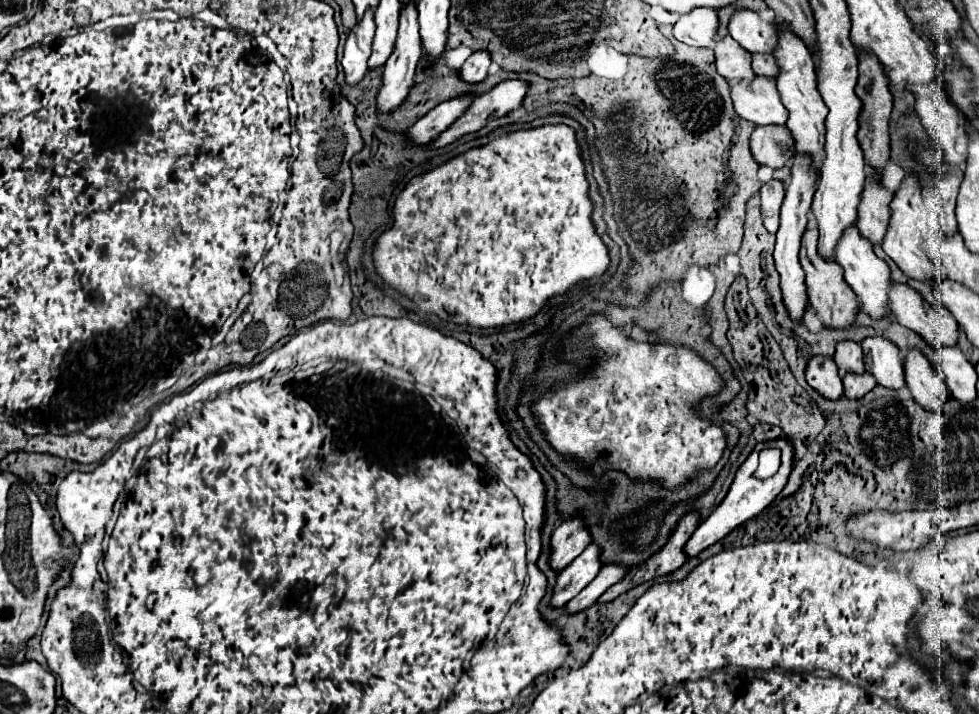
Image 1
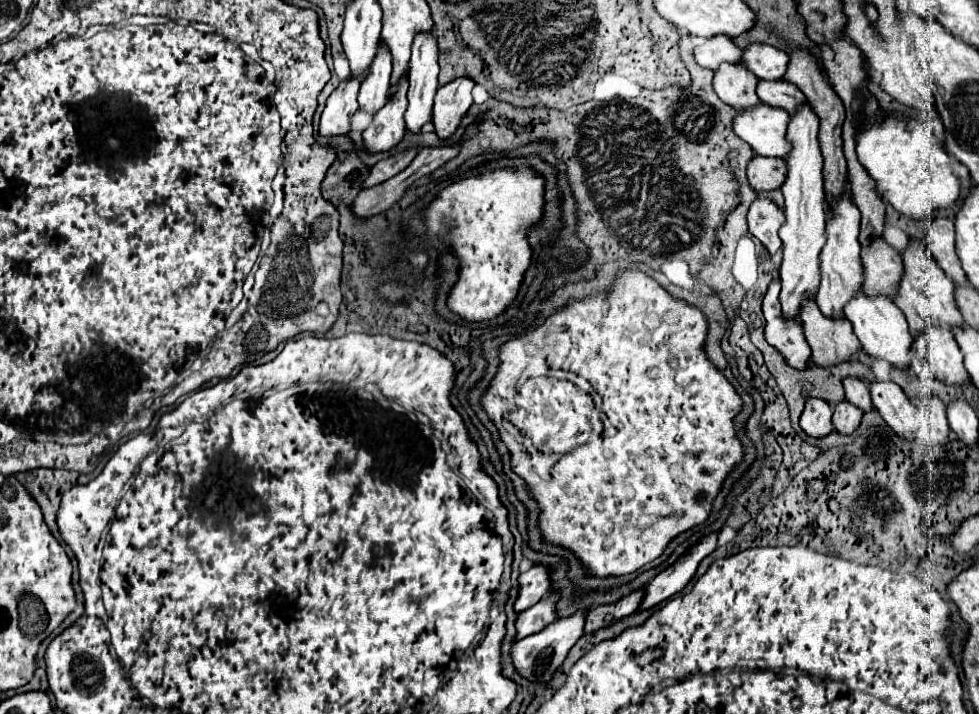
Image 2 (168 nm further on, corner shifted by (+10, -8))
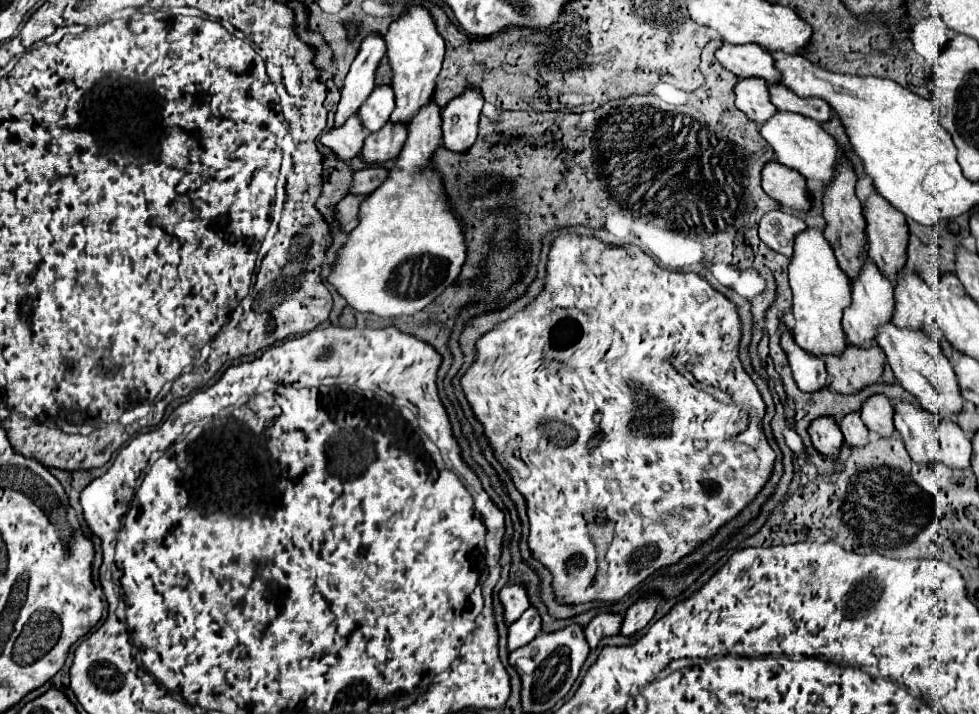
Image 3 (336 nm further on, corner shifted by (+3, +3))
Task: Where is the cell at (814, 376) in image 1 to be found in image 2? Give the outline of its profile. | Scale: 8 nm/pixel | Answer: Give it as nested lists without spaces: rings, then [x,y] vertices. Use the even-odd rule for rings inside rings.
[[[808,399],[806,409],[800,417],[800,427],[808,437],[826,437],[834,431],[832,427],[832,409],[822,399]]]

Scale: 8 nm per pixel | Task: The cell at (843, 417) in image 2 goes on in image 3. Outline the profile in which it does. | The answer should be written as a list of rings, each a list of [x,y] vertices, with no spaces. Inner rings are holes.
[[[849,412],[847,416],[843,416],[839,420],[839,426],[845,436],[845,442],[849,442],[851,446],[865,446],[867,444],[869,430],[865,428],[865,424],[861,420],[861,412]]]

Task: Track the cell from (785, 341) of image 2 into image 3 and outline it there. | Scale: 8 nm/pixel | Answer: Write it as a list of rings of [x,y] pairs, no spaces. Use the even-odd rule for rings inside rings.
[[[781,318],[779,334],[781,334],[781,346],[789,358],[797,386],[803,392],[815,392],[817,388],[823,388],[827,384],[827,370],[823,358],[799,348],[799,344],[793,340],[791,330],[785,326],[783,318]]]

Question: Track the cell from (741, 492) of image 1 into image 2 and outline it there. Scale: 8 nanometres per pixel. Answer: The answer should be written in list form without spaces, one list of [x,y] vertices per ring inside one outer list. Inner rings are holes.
[[[712,533],[708,537],[704,537],[694,549],[690,549],[676,565],[668,567],[666,571],[662,571],[660,575],[656,575],[644,589],[644,599],[638,607],[638,611],[646,611],[656,607],[658,603],[666,601],[668,597],[676,595],[678,591],[682,591],[686,587],[686,583],[694,577],[700,561],[712,553],[716,549],[716,537],[718,533]]]

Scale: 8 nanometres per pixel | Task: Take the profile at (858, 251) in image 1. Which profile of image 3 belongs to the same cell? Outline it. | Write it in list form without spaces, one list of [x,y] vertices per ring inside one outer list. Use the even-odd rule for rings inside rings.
[[[891,322],[877,326],[877,344],[883,348],[889,366],[895,372],[895,378],[899,384],[909,390],[917,402],[927,408],[937,422],[941,420],[955,420],[955,414],[961,410],[961,392],[955,378],[955,372],[947,360],[947,356],[941,352],[939,344],[927,336],[923,330],[915,328],[897,328]]]

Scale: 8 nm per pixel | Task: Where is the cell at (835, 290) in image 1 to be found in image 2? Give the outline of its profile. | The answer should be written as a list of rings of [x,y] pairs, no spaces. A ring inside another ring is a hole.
[[[814,301],[802,307],[804,337],[812,347],[812,361],[818,367],[830,367],[840,363],[850,363],[862,349],[848,319],[828,319],[822,315]]]

